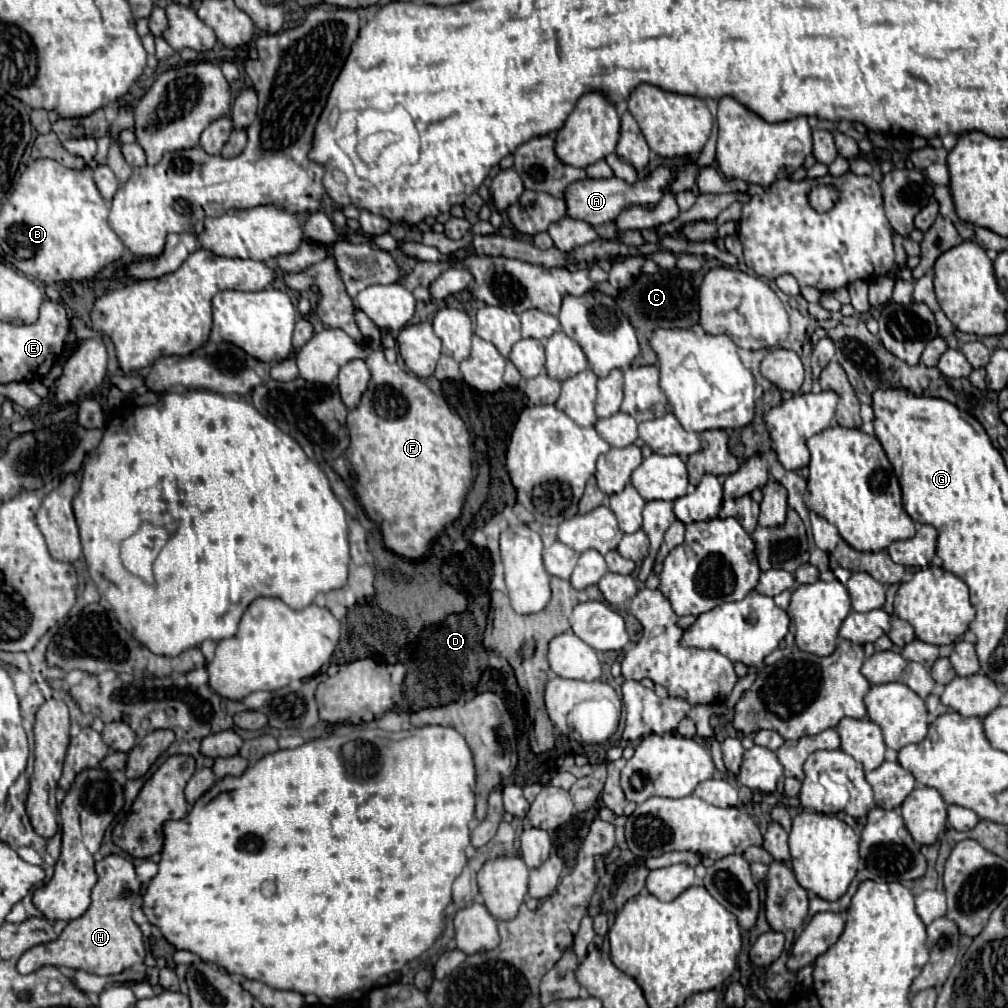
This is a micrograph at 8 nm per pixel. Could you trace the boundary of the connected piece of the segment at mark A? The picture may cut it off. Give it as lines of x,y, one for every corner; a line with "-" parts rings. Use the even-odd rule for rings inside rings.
657,166
651,174
647,174
643,180
639,178
637,182
629,184
621,178
601,178
601,180
595,180
595,178
585,178
585,180
579,180
579,182
573,182
569,188
567,188
567,194
565,194
565,200
567,200
567,214
575,220
585,220
589,222
591,226
599,226
599,224
605,224
605,222
613,222
623,210
627,208
633,208
633,206
639,206
643,210
655,210
661,202
661,198
669,192
671,184
675,182
679,174
679,168
677,166

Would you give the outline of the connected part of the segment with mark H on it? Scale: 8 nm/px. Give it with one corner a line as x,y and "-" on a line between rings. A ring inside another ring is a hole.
111,854
99,860
95,868
99,882
93,888
93,902
89,910
81,918
71,920
55,942
39,944
27,950
17,964
21,974
31,974
41,966
57,966
85,970
97,976
115,976
145,960
143,934
141,928
133,922
133,906
141,904
143,898
143,884
135,874
135,866
127,858

